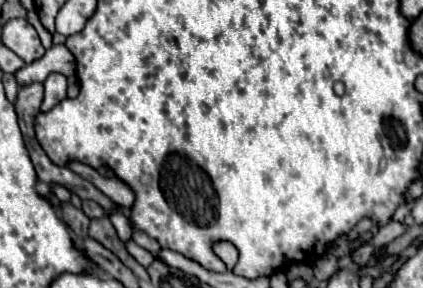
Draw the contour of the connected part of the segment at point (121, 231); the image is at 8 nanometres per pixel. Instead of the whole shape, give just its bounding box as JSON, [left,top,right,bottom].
[109,212,131,242]

